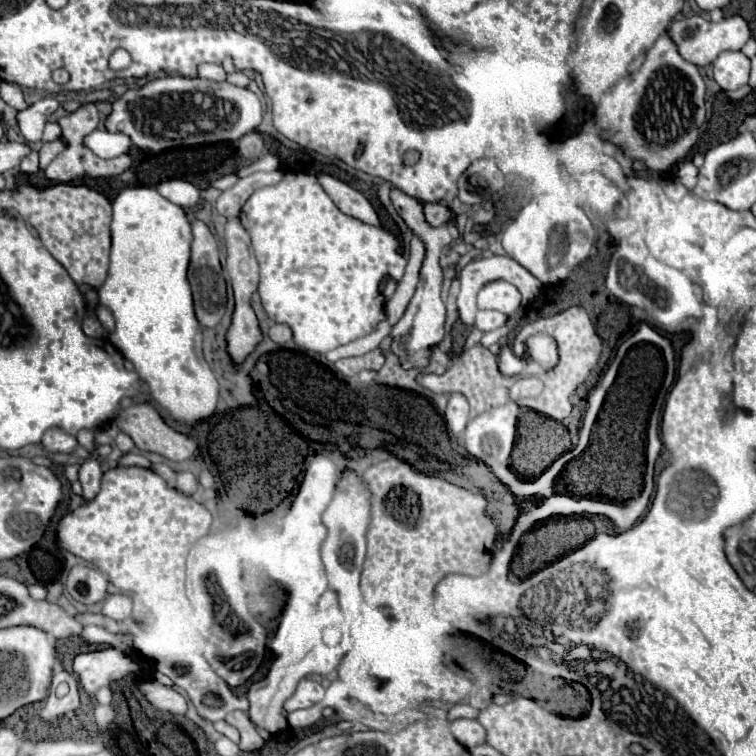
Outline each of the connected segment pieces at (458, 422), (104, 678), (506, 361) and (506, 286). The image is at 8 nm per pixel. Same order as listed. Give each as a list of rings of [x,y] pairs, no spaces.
[[[451,394],[445,410],[445,422],[451,436],[459,436],[469,420],[469,402],[463,394]]]
[[[105,648],[105,650],[97,650],[97,652],[89,652],[89,654],[77,654],[73,660],[73,672],[79,676],[83,690],[87,694],[95,694],[99,688],[111,686],[111,682],[139,672],[139,664],[117,648]]]
[[[501,338],[501,350],[499,350],[499,370],[507,376],[521,374],[525,368],[525,362],[513,354],[513,350],[507,346],[507,340]]]
[[[497,280],[483,286],[477,296],[477,306],[481,310],[499,310],[503,314],[515,312],[519,308],[519,302],[521,302],[521,294],[513,284],[505,280]]]

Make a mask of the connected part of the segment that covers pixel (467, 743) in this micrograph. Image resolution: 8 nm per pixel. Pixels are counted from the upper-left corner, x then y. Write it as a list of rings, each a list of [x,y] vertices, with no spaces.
[[[457,718],[457,720],[451,722],[451,732],[455,734],[455,738],[465,748],[473,748],[473,746],[485,742],[485,730],[483,730],[483,726],[477,720]]]

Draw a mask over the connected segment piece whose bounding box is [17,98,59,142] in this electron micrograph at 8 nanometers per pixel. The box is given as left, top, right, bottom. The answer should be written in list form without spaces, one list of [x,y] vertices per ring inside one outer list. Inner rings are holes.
[[[41,98],[29,108],[17,112],[17,122],[21,128],[21,134],[27,142],[39,142],[47,118],[59,108],[59,102],[55,98]]]

